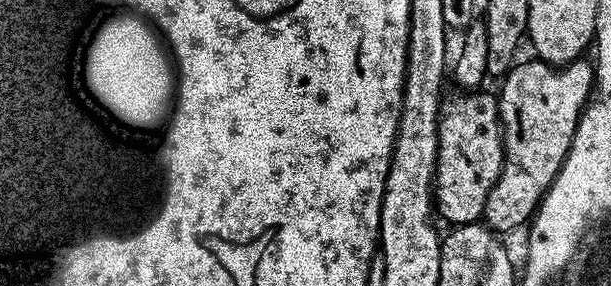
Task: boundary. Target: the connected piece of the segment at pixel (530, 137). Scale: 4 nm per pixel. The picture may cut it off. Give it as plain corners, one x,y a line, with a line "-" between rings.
581,56
565,66
552,66
548,62
517,61
499,83
500,125
504,135
504,167
486,200
483,221
489,230
516,230
535,214
544,193
552,187
562,164
568,158
568,149
574,140
580,111
588,101
594,85
594,66
587,57

